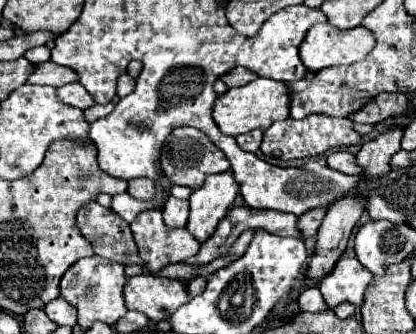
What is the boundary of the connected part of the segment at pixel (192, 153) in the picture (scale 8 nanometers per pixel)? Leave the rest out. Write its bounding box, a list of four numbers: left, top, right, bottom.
[159,127,231,189]

